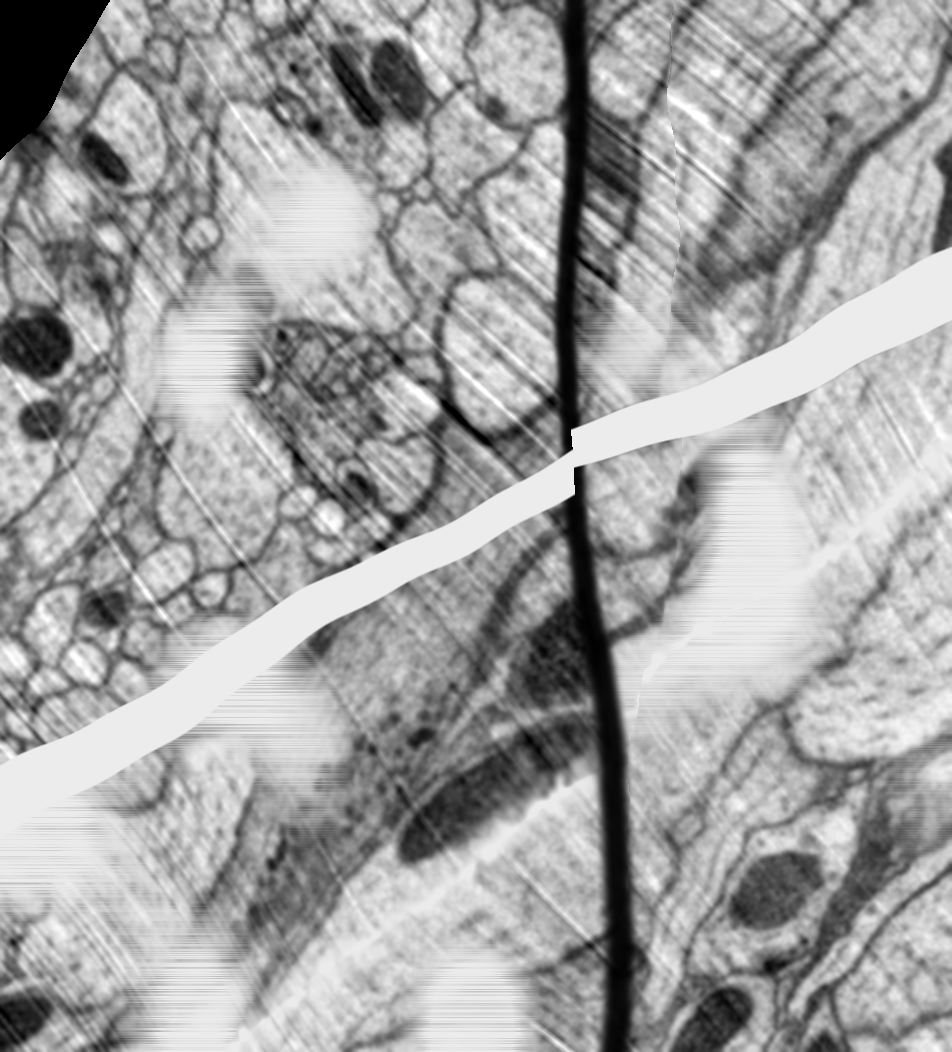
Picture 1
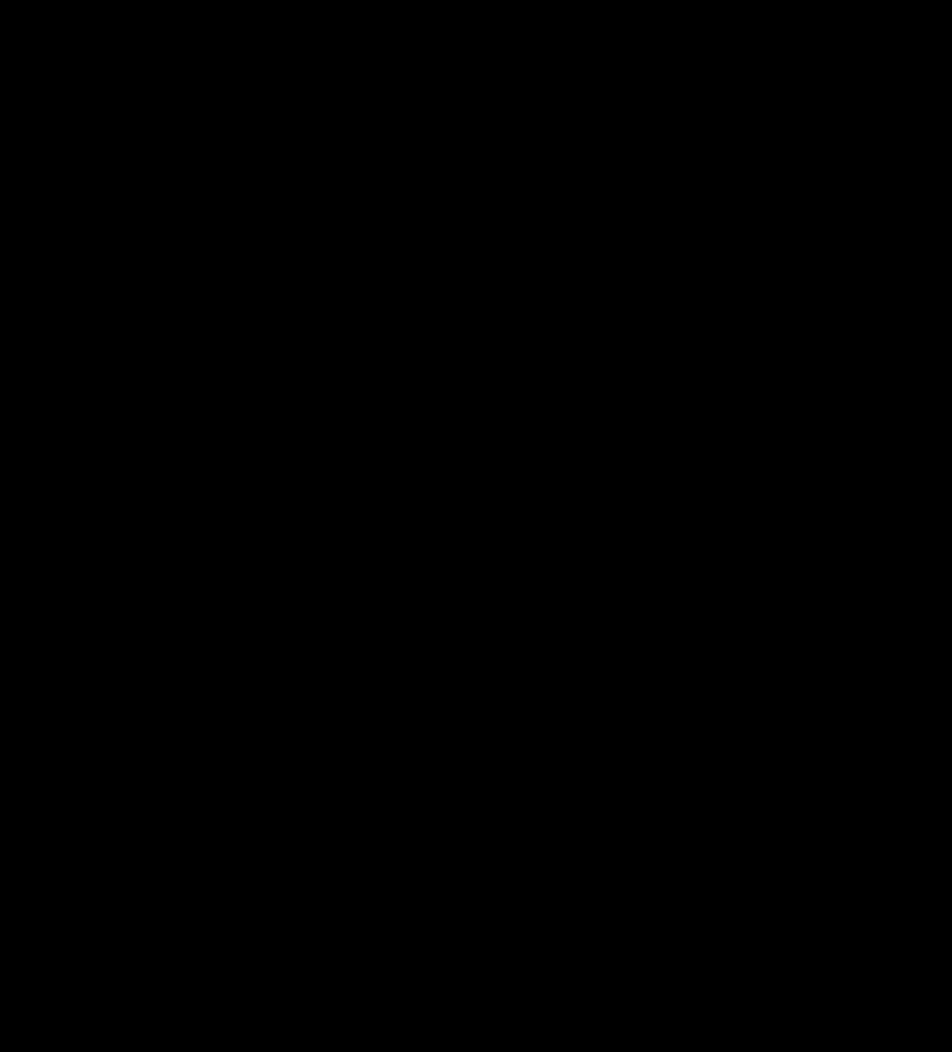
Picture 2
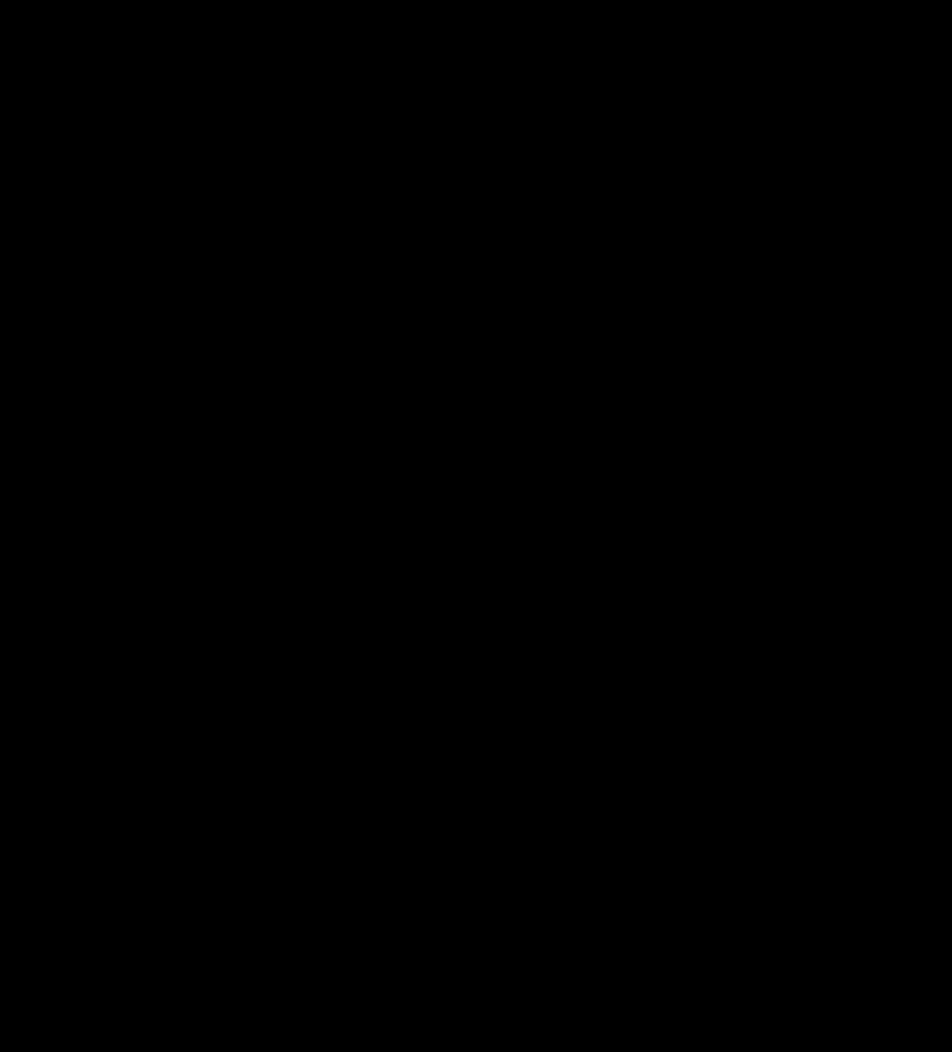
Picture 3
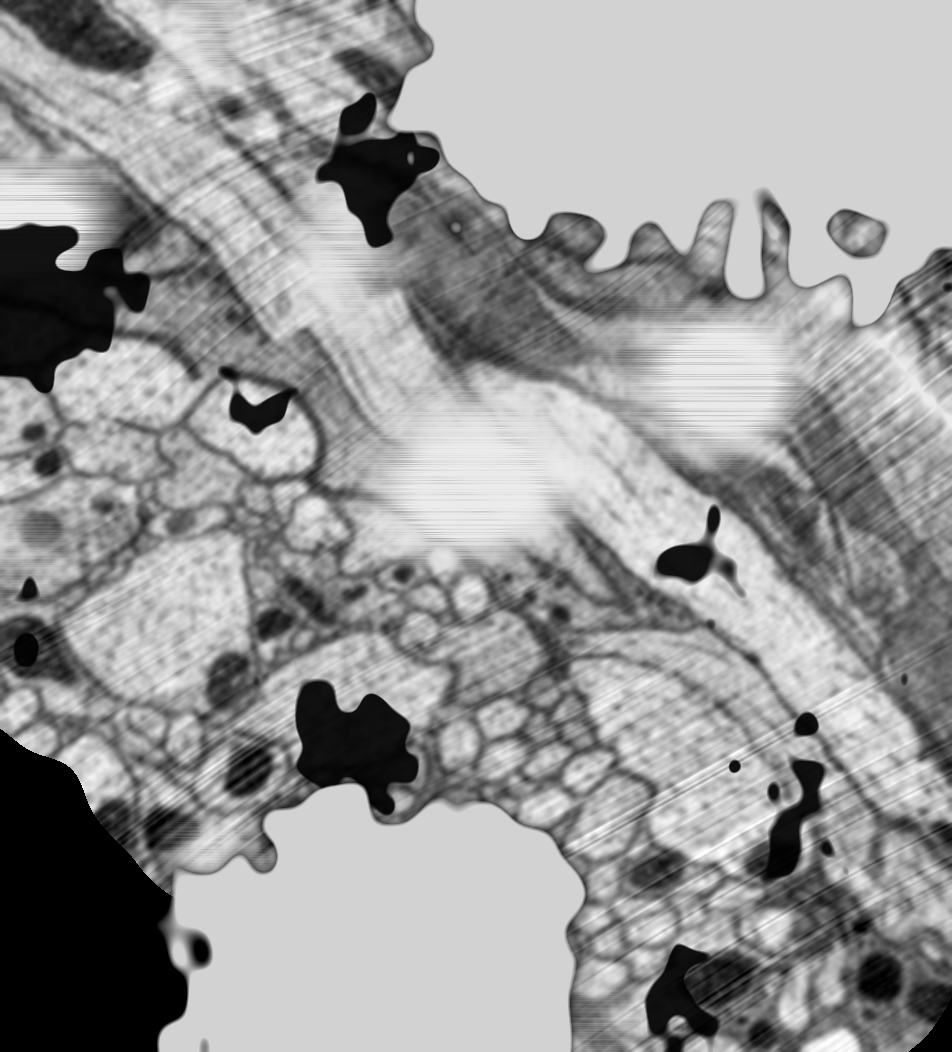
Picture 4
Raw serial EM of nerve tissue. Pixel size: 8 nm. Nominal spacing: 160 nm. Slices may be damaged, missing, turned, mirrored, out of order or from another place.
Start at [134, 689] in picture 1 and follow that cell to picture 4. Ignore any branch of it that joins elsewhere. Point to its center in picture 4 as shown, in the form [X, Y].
[585, 772]

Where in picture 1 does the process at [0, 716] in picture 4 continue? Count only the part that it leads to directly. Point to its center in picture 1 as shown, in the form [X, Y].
[162, 55]

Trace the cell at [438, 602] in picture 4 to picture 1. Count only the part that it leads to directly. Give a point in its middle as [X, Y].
[329, 515]

